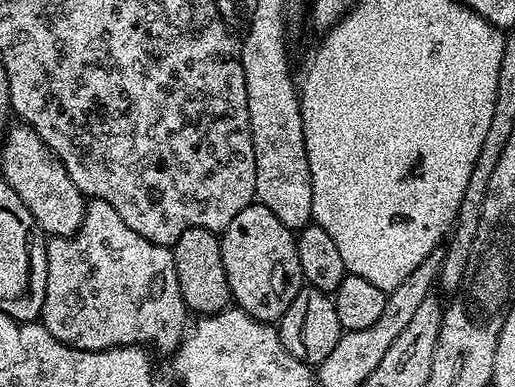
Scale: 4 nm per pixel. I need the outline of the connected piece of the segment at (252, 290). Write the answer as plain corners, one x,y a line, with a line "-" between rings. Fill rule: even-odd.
253,203
228,221
219,234
222,266
226,271
231,300
235,308
249,313
254,319
279,322
280,316
294,303
298,291
305,284
304,273
298,263
296,238
270,207

